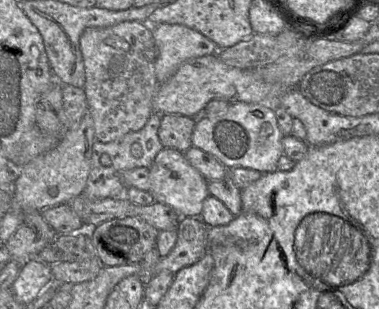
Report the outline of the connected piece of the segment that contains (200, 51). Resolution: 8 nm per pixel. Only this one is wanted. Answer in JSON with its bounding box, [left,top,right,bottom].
[151,23,219,84]

